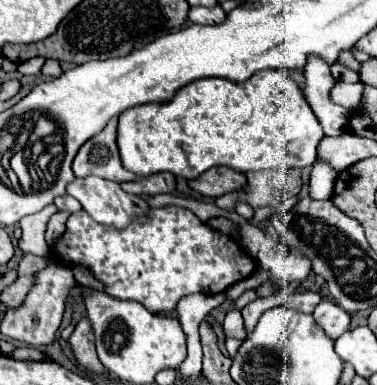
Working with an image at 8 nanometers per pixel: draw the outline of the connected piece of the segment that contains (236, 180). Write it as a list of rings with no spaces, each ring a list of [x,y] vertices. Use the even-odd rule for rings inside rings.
[[[211,167],[197,179],[187,181],[189,187],[203,197],[221,197],[231,191],[241,191],[247,185],[247,179],[243,173],[237,173],[229,167]]]

